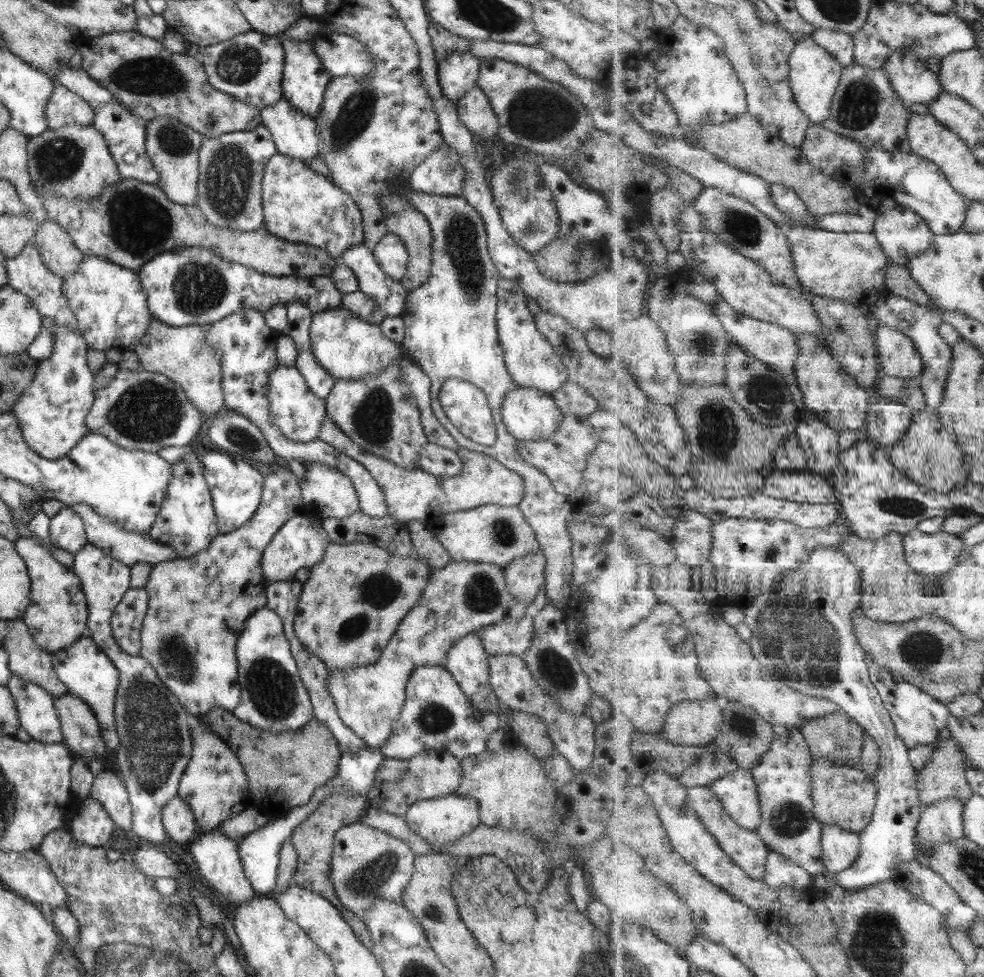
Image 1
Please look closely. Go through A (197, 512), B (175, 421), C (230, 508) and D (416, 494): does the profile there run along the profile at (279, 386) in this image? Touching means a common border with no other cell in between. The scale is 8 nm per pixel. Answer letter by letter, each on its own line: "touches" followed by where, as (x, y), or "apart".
A: apart
B: apart
C: apart
D: touches (320, 426)

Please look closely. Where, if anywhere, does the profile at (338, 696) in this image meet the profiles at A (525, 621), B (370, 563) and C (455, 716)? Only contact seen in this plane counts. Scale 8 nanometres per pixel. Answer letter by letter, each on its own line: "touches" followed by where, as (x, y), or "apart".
A: touches (501, 620)
B: touches (390, 637)
C: touches (404, 695)

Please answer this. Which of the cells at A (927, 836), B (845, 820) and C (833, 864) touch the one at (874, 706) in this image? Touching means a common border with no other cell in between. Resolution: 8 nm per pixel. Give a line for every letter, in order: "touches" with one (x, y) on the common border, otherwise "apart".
A: touches (920, 820)
B: touches (874, 806)
C: touches (857, 858)

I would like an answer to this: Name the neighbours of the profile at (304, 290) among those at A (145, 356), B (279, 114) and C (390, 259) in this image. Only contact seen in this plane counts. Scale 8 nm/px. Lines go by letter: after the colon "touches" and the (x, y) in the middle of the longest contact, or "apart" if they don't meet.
A: touches (176, 326)
B: apart
C: apart

